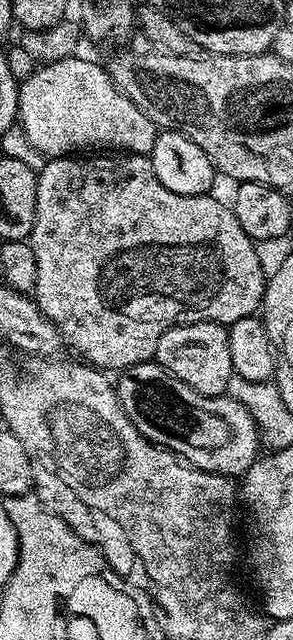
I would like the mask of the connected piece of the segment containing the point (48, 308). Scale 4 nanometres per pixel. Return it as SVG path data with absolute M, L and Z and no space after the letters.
M124 153L123 155L69 155L66 157L53 157L45 160L43 169L39 170L36 178L36 214L34 215L34 227L30 244L34 251L34 259L38 263L38 279L36 280L36 288L34 290L34 300L37 307L41 309L54 323L54 327L60 332L61 338L65 342L68 341L81 353L83 360L87 364L101 370L116 369L115 371L123 371L131 365L137 365L143 361L153 360L156 356L156 348L158 347L158 339L162 339L162 335L170 327L175 325L189 325L190 323L198 323L199 321L215 321L217 325L225 327L233 325L238 319L253 316L261 308L264 299L264 286L266 284L266 269L264 273L264 265L260 262L260 253L257 242L251 241L246 235L246 231L242 231L242 227L238 223L238 219L232 214L231 208L227 204L224 205L220 201L215 201L212 195L203 197L195 197L194 195L178 195L174 191L170 191L166 187L162 187L162 183L158 183L158 175L154 175L154 167L152 166L151 156L142 153Z

